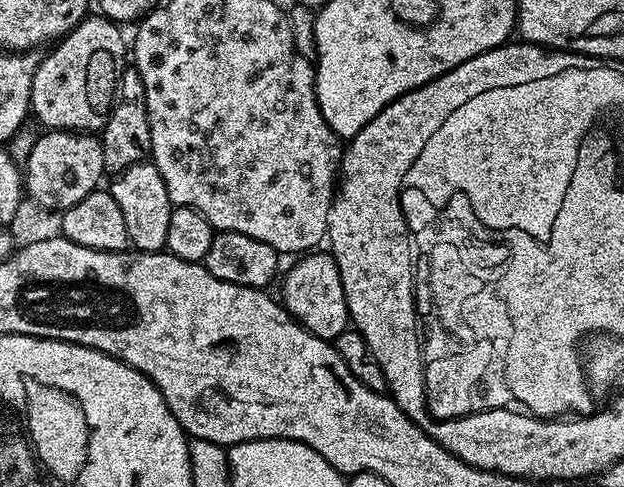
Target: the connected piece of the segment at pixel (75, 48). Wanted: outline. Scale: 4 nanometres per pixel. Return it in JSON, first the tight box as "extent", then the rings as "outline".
{"extent":[30,16,128,132],"outline":[[[87,16],[53,47],[50,55],[38,63],[32,80],[30,108],[33,117],[43,122],[46,130],[73,130],[75,132],[100,132],[106,127],[106,118],[114,106],[118,82],[128,66],[128,42],[122,39],[119,23],[105,16]]]}

